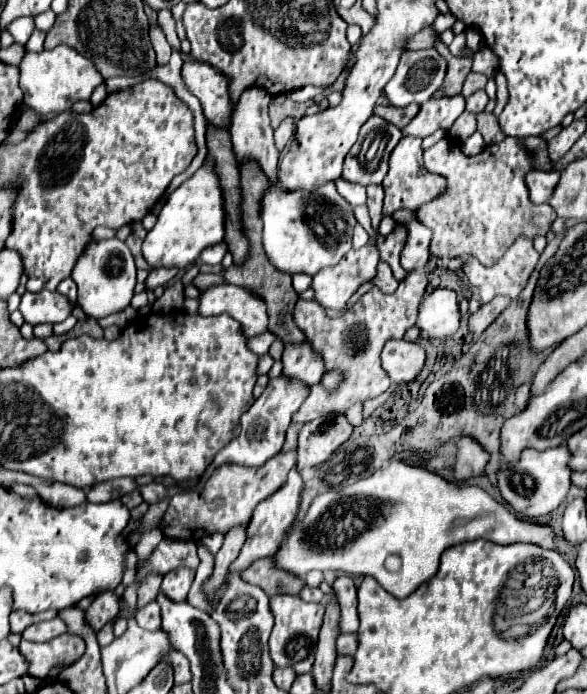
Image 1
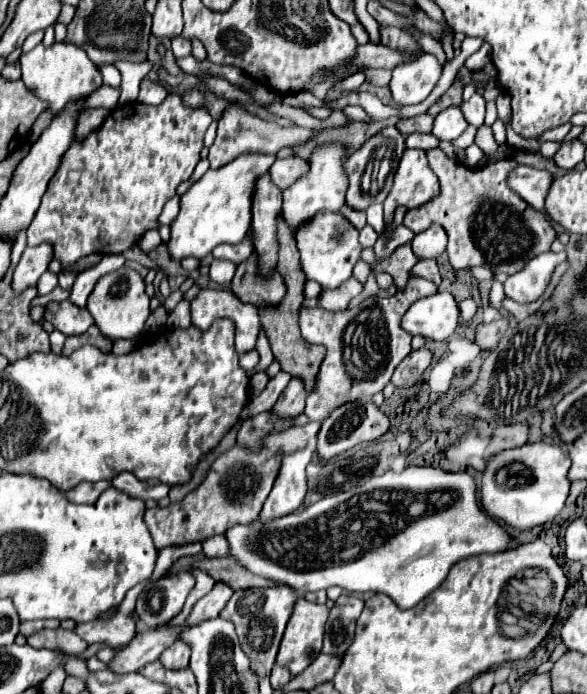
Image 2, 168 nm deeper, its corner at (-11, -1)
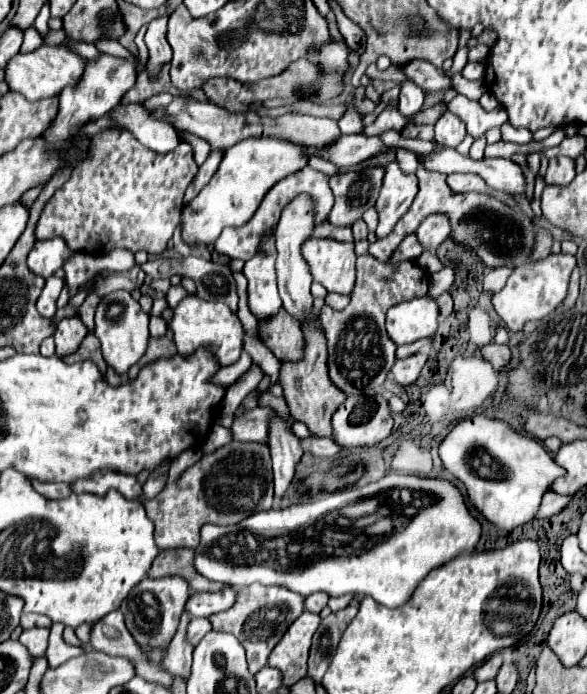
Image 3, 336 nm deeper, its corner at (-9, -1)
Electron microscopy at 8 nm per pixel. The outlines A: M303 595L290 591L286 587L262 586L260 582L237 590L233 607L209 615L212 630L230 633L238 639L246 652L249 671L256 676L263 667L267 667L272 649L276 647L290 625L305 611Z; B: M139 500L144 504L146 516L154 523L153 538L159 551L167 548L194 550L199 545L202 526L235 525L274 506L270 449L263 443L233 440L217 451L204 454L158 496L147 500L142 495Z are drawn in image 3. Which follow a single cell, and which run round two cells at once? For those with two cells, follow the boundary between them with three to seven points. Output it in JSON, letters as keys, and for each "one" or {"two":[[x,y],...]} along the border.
{"A":"one","B":"one"}

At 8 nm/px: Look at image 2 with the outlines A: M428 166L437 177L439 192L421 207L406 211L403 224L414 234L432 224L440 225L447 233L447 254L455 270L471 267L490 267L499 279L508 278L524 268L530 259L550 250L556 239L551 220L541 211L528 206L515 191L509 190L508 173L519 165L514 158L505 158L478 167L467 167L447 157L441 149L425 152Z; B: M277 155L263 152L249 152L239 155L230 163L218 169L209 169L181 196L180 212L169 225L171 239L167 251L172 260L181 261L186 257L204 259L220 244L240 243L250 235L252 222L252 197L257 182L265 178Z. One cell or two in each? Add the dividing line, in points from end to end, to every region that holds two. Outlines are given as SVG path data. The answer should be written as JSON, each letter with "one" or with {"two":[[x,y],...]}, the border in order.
{"A":"one","B":"one"}

